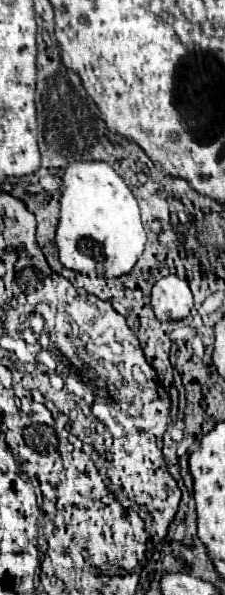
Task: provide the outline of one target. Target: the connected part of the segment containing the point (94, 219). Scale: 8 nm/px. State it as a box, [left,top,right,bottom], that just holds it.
[55,161,145,277]

